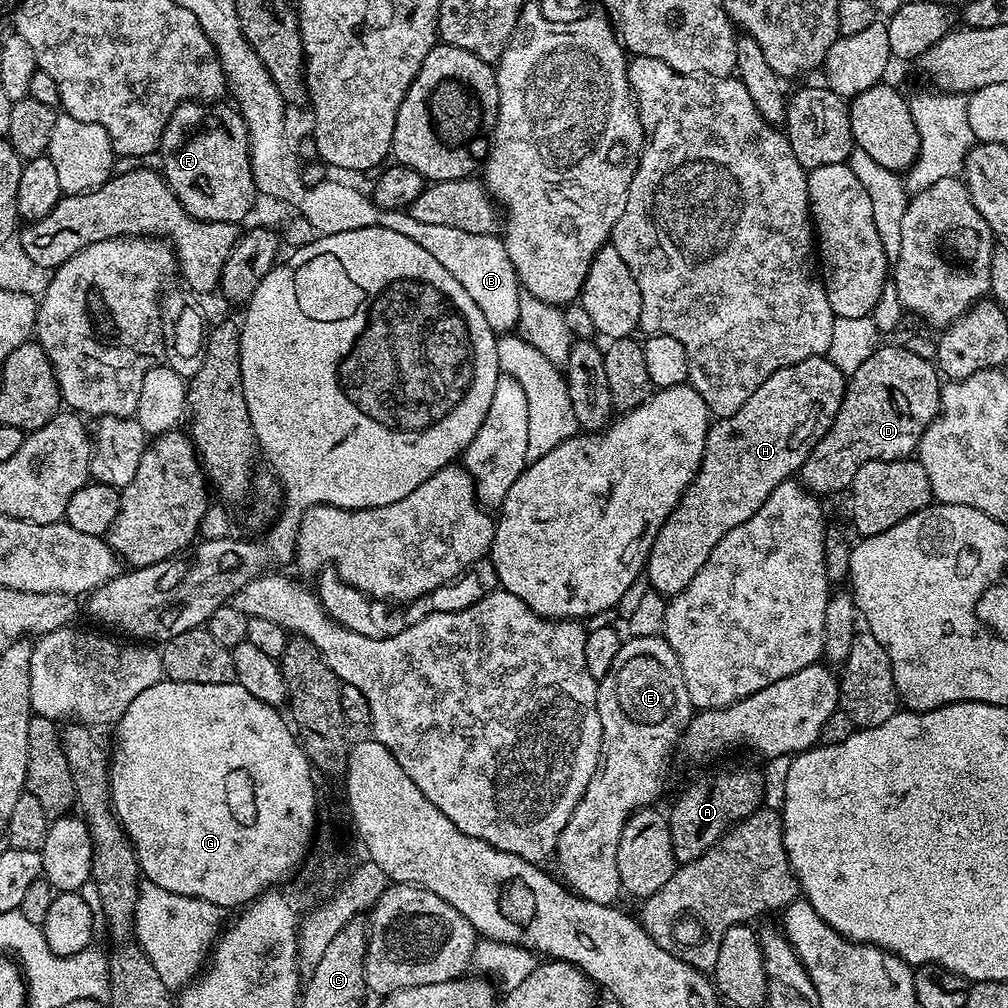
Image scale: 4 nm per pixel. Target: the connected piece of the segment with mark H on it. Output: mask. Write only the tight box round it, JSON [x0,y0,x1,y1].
[646,355,846,598]

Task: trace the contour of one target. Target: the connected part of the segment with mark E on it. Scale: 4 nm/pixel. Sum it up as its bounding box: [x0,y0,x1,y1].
[554,635,694,905]

